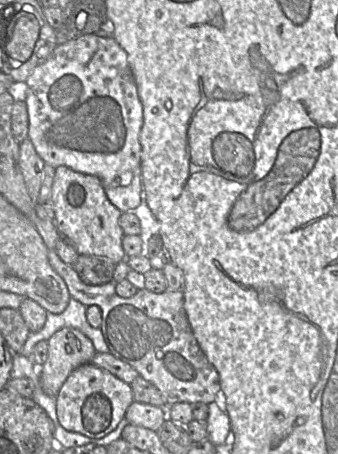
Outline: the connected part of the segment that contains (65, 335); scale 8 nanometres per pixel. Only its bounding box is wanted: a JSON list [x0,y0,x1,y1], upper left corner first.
[38,327,96,397]

